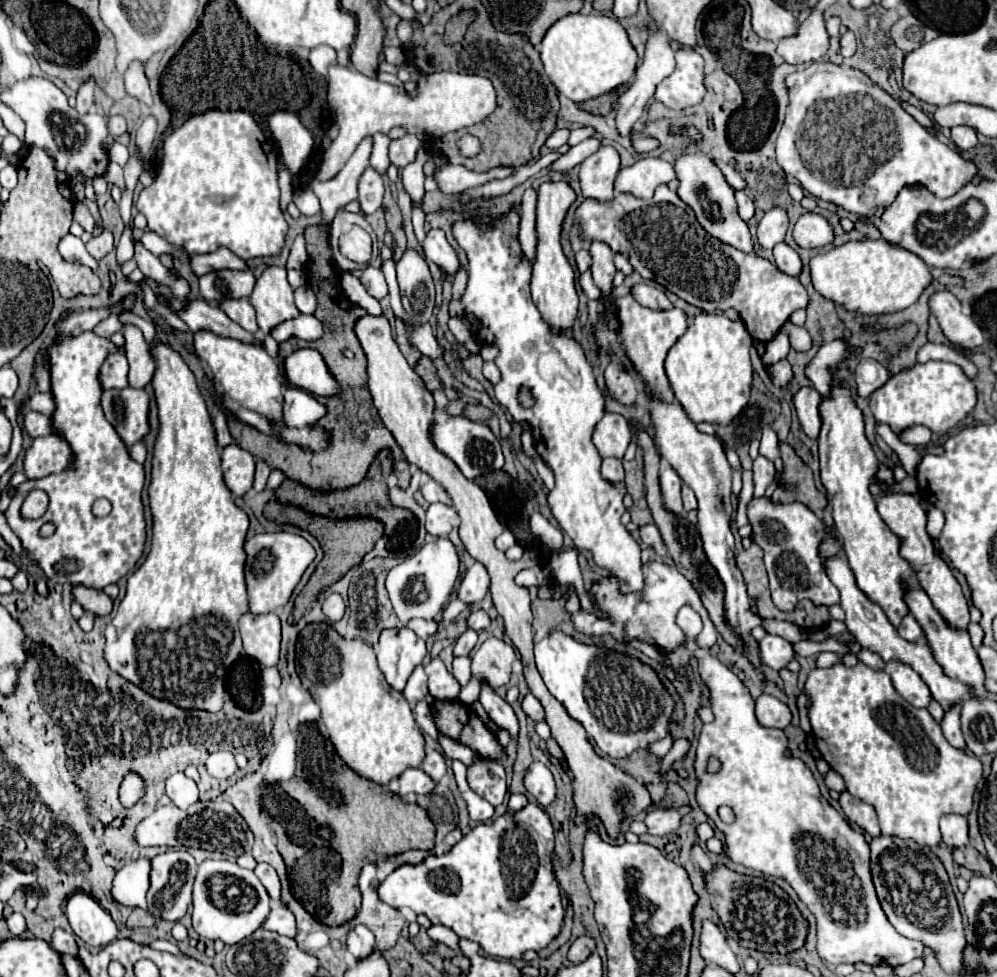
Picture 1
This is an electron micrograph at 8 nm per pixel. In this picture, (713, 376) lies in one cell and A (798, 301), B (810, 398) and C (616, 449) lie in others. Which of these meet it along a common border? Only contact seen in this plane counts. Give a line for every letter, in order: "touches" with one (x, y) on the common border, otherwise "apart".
A: touches (746, 328)
B: apart
C: apart

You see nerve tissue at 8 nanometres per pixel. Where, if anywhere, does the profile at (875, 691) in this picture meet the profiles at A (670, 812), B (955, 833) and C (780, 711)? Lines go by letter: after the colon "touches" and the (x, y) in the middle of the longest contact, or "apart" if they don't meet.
A: apart
B: touches (942, 816)
C: apart

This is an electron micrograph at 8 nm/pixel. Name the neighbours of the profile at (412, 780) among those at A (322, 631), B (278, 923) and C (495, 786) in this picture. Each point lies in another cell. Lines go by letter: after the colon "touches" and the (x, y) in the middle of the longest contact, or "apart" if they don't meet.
A: touches (408, 768)
B: apart
C: apart

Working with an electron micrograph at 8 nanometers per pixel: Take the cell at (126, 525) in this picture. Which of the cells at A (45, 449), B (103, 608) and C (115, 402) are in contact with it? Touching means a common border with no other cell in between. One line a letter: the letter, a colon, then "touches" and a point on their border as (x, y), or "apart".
A: touches (62, 470)
B: touches (88, 586)
C: touches (110, 422)

